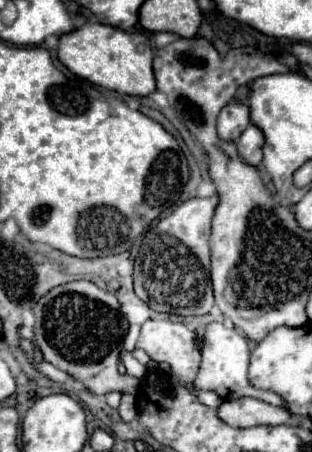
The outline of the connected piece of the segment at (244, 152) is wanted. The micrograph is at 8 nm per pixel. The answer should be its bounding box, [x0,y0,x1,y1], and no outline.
[237,124,265,168]

